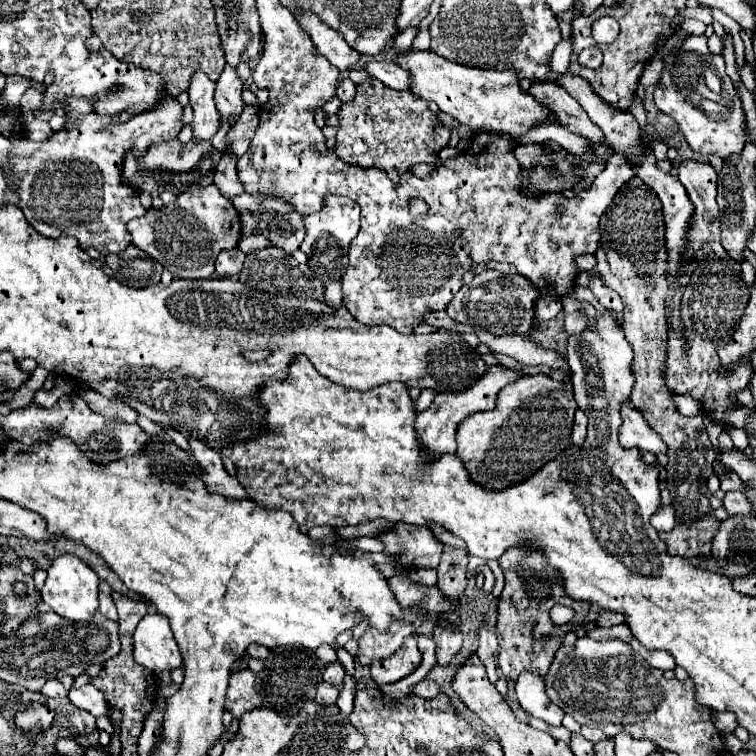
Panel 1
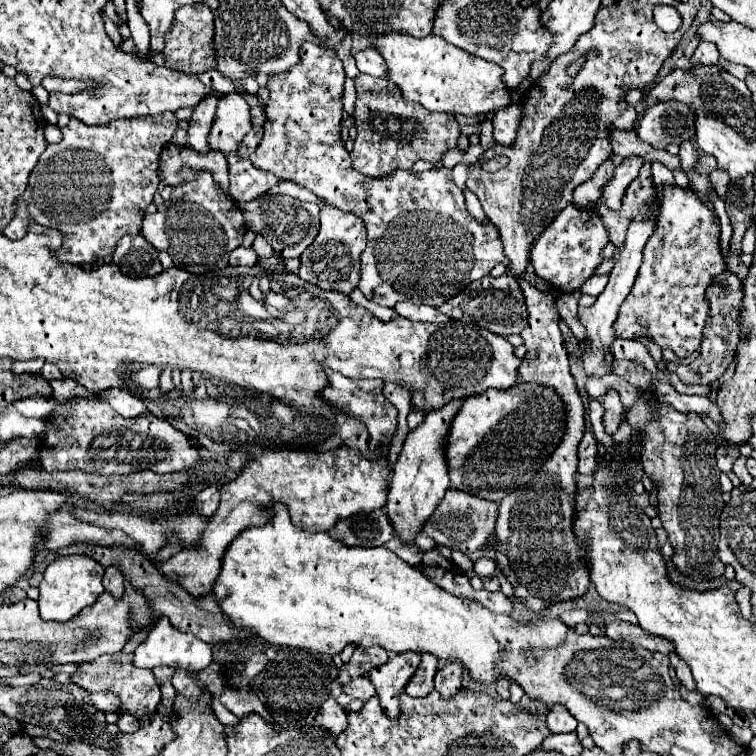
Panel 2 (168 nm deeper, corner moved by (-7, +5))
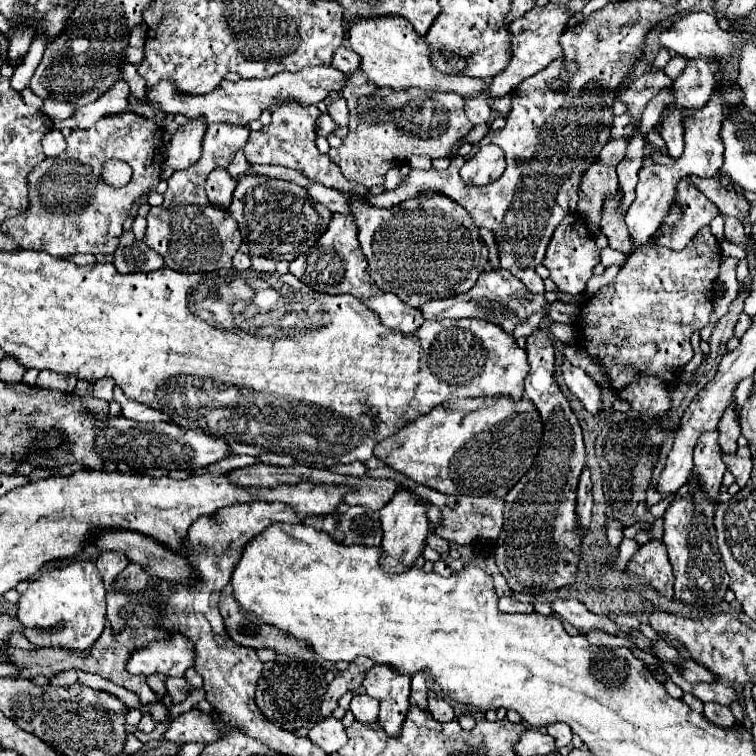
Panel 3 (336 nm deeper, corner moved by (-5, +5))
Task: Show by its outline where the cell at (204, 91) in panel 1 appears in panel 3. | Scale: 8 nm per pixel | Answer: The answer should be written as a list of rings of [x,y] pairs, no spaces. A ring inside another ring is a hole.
[[[188,120],[184,126],[180,126],[170,140],[166,164],[174,170],[186,170],[188,166],[192,166],[200,158],[206,126],[206,120]]]

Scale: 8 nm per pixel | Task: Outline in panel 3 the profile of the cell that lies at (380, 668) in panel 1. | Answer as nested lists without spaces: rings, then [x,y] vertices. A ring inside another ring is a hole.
[[[386,664],[372,666],[364,676],[362,686],[380,702],[378,722],[384,726],[388,736],[398,736],[398,730],[410,708],[410,680],[412,676],[398,674],[394,668],[386,668]]]

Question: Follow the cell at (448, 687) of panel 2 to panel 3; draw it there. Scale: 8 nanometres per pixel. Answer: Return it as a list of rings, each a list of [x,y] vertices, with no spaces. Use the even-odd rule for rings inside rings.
[[[434,690],[428,692],[428,708],[430,708],[430,714],[438,722],[450,722],[450,720],[454,720],[454,708],[450,706],[450,702],[444,696],[438,696]]]

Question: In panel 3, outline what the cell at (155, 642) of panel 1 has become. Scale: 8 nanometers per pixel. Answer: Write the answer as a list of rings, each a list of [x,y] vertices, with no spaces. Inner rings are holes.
[[[170,630],[170,638],[158,640],[134,652],[126,662],[130,674],[150,676],[162,672],[164,676],[184,676],[188,668],[194,666],[194,644],[180,636],[180,632]]]

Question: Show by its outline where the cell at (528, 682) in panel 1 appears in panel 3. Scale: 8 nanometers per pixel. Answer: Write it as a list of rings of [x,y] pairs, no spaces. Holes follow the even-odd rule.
[[[558,722],[558,724],[550,724],[550,726],[546,728],[546,732],[556,740],[556,746],[558,746],[558,748],[568,746],[570,740],[572,740],[570,726],[568,726],[568,724],[562,724],[562,722]]]

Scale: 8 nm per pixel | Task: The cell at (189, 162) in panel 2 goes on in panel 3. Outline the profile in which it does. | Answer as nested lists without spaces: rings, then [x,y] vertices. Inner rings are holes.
[[[216,168],[214,172],[210,172],[208,184],[206,184],[206,194],[208,194],[208,200],[212,202],[212,206],[216,206],[220,210],[228,210],[234,188],[236,188],[236,180],[228,174],[226,168]]]

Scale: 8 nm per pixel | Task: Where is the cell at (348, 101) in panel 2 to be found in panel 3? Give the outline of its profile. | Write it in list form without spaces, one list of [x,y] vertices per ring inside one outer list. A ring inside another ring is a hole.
[[[338,96],[338,98],[336,98],[332,104],[330,104],[328,112],[330,112],[332,120],[334,120],[334,122],[336,122],[340,128],[348,126],[348,118],[350,118],[350,114],[348,114],[348,106],[346,106],[346,100],[344,100],[342,96]]]

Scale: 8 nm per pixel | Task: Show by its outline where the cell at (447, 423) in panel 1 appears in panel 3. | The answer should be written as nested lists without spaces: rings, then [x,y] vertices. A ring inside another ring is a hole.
[[[400,486],[392,496],[392,500],[380,510],[382,530],[384,530],[384,538],[382,538],[384,554],[380,564],[386,572],[406,572],[414,564],[414,560],[422,554],[426,546],[426,536],[430,532],[430,522],[426,520],[426,504],[430,502],[418,496],[416,492],[412,492],[410,488]]]

